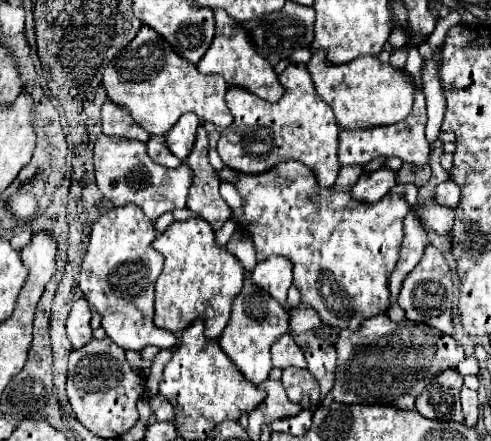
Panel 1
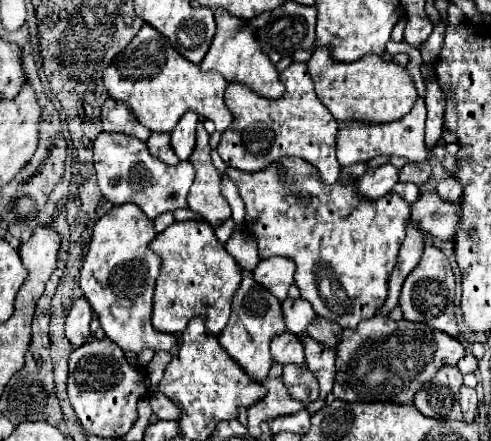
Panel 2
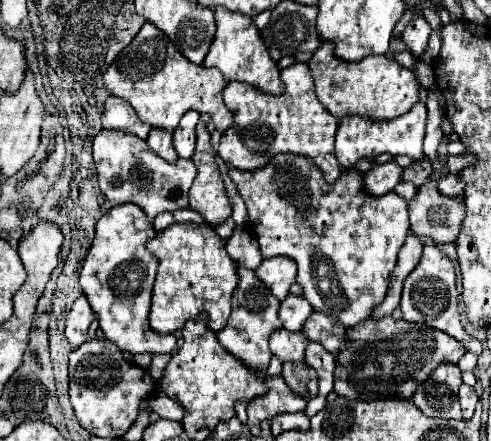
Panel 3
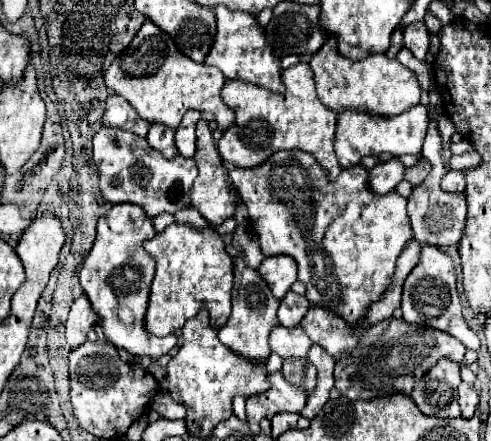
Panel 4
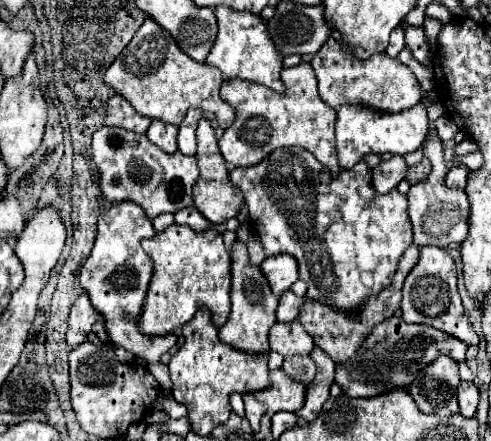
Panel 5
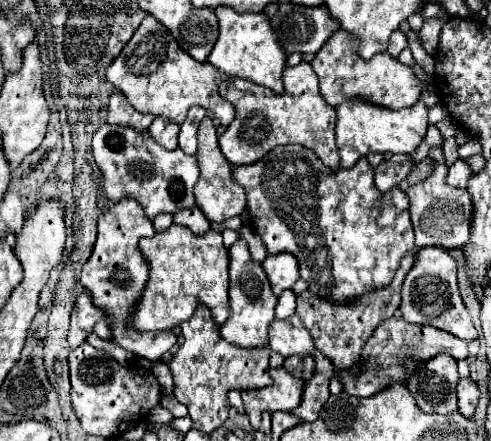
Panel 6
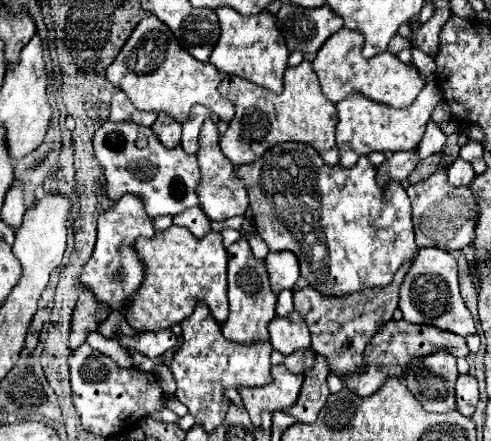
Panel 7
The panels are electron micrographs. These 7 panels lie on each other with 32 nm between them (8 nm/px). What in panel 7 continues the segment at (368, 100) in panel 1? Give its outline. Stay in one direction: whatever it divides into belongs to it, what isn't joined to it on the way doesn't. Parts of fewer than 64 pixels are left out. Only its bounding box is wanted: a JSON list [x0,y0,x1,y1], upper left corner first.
[312,28,424,108]

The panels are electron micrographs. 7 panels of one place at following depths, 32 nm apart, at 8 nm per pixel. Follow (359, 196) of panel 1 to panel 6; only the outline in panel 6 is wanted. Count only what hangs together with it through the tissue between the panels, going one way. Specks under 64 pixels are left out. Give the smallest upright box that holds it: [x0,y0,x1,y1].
[374,154,412,194]

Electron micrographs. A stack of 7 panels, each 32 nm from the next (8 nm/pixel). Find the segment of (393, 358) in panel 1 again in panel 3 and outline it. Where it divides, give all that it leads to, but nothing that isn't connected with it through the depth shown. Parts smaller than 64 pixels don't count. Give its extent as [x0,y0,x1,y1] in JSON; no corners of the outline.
[334,316,466,400]

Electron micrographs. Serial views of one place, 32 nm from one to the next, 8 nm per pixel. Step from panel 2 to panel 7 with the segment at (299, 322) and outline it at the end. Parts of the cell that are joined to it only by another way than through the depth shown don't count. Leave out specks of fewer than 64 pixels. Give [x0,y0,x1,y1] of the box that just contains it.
[276,290,294,316]

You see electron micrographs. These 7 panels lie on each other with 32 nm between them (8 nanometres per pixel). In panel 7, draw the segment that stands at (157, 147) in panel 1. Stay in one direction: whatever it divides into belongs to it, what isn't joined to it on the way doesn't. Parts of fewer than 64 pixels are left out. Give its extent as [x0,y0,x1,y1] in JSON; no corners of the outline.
[152,114,182,148]

